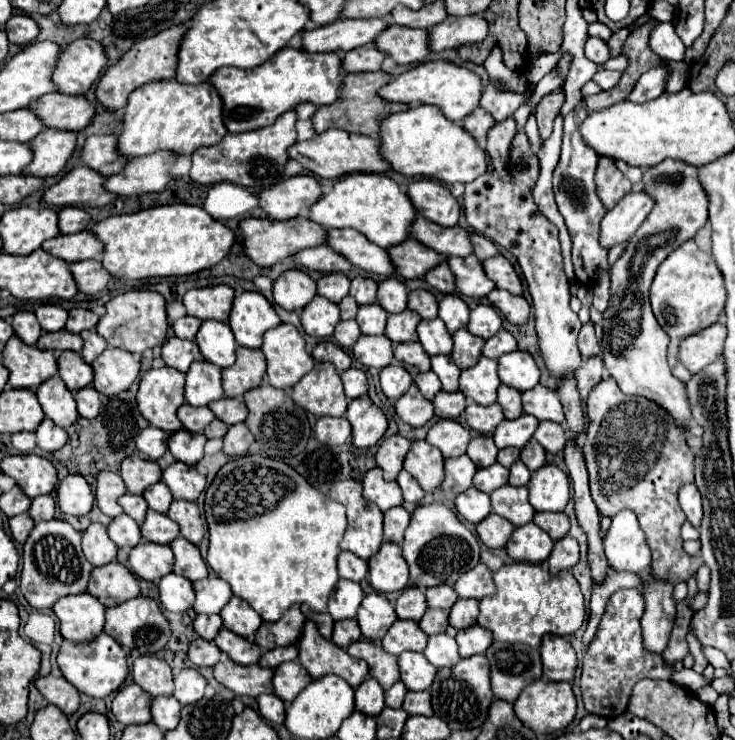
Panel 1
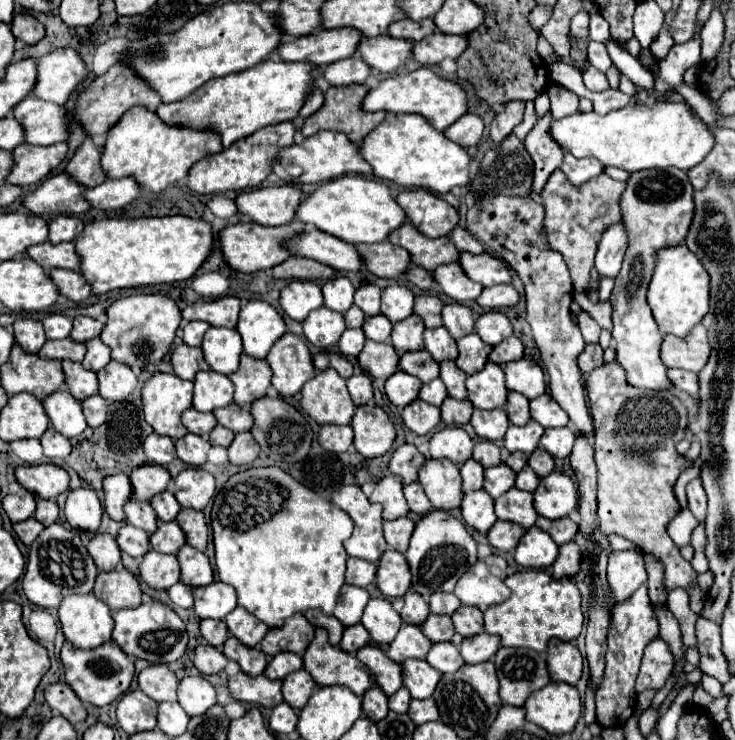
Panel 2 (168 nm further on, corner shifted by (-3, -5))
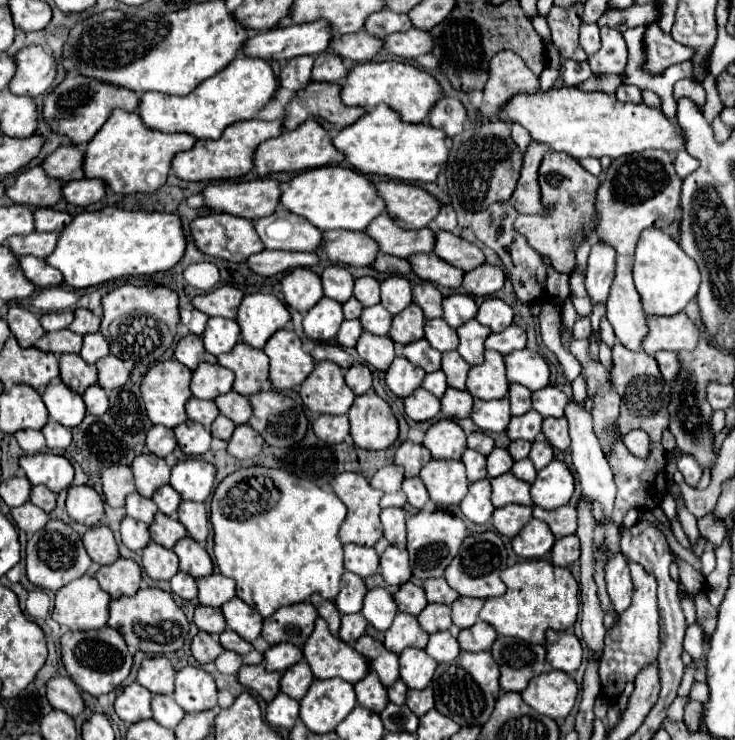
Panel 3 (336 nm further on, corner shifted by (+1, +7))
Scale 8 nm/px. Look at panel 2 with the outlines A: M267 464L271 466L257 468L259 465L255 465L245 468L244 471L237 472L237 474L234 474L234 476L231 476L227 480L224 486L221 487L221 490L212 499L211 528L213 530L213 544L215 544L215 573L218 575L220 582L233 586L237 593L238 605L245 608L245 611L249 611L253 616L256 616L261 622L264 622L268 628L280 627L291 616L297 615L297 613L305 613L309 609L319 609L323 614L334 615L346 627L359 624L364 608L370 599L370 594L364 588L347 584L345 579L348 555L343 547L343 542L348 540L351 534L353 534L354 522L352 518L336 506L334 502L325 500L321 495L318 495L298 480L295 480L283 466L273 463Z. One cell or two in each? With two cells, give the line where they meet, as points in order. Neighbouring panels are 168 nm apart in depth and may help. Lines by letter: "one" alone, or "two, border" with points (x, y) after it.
A: two, border (345, 583), (340, 587), (339, 597), (333, 609), (333, 614)

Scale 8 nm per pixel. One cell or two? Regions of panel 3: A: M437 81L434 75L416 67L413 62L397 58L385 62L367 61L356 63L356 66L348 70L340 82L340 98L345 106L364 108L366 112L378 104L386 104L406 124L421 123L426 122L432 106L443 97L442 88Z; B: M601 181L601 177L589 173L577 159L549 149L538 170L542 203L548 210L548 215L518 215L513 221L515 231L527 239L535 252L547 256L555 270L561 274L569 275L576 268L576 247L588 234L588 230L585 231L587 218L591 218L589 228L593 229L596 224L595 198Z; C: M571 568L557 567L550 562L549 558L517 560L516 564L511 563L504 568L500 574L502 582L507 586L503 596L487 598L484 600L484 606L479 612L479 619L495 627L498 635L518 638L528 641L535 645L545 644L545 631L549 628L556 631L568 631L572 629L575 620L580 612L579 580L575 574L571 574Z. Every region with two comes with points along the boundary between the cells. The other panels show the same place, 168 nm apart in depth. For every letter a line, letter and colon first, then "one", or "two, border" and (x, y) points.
A: one
B: one
C: one

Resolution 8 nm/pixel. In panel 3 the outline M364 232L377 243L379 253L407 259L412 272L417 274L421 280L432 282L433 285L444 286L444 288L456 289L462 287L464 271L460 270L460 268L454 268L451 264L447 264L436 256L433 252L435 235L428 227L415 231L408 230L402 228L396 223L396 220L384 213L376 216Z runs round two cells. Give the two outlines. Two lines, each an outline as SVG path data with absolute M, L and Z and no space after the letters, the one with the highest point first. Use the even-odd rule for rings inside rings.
M387 213L376 216L364 232L377 243L379 253L390 254L390 256L403 259L412 256L412 254L431 253L435 244L435 235L428 227L415 231L402 228Z
M433 251L431 253L412 254L406 259L411 265L412 272L417 274L421 280L432 282L433 285L444 286L444 288L462 287L464 271L447 264L438 258Z

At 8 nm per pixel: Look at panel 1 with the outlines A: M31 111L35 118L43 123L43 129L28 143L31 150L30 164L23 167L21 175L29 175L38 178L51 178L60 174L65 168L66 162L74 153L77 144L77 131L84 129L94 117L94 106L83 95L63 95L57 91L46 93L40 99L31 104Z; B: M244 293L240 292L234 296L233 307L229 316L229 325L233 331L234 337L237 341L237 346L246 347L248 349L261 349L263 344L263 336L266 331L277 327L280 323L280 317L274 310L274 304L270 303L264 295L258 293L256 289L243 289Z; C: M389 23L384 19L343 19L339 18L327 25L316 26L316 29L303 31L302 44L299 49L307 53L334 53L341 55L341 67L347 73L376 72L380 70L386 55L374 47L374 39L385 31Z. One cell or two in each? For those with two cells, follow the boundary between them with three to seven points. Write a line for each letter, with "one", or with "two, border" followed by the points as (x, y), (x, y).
A: two, border (45, 128), (61, 130), (76, 132)
B: one
C: two, border (372, 44), (363, 44), (347, 50), (341, 55)

